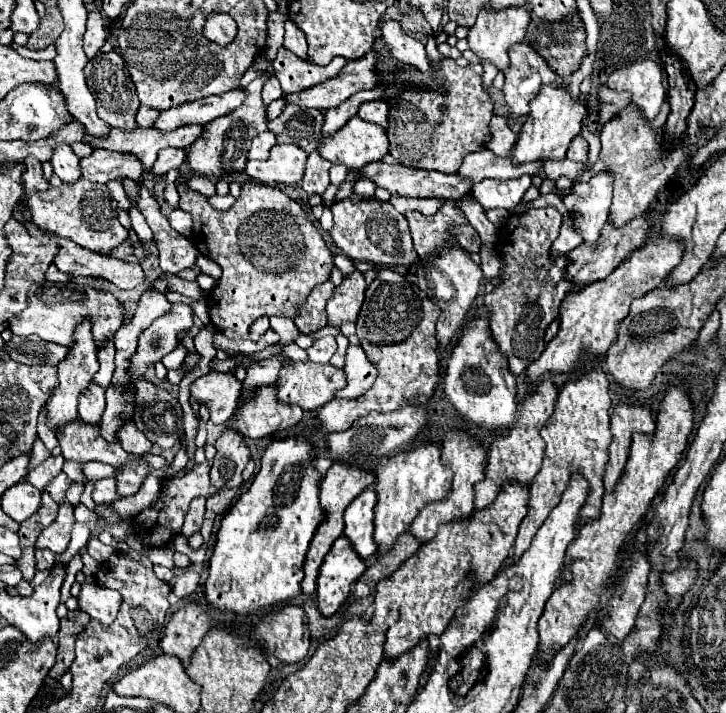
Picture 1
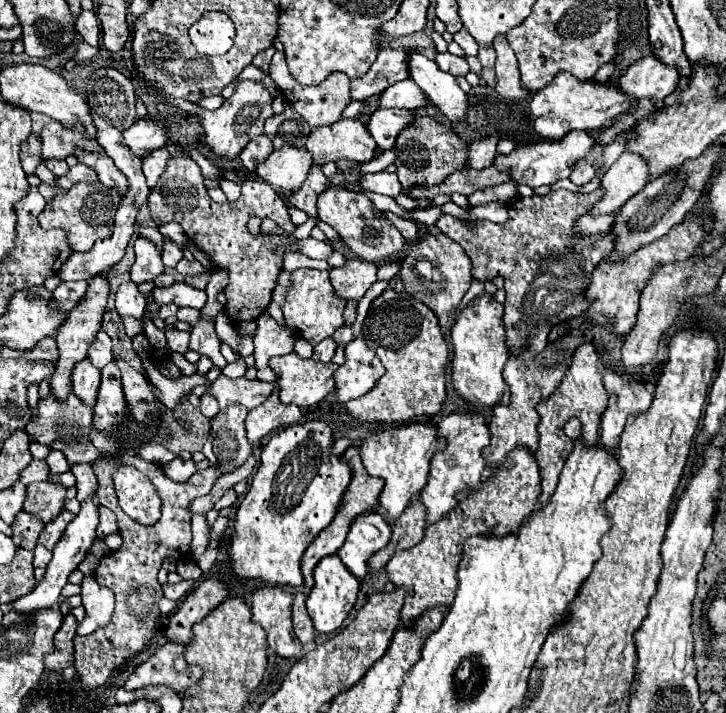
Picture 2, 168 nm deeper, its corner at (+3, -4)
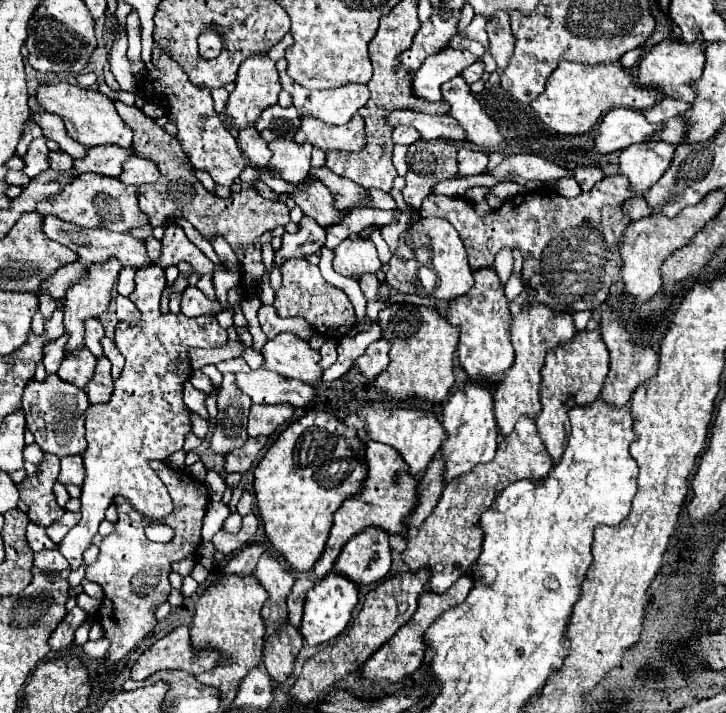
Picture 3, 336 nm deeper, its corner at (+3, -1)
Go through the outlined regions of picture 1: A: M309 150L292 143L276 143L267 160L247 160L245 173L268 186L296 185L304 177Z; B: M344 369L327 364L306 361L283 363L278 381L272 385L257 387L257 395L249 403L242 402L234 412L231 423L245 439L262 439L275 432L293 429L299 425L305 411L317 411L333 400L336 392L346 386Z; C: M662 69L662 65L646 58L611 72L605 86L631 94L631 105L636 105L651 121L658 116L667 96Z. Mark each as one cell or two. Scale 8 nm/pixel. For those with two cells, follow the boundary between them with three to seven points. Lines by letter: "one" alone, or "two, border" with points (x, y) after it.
A: one
B: two, border (275, 384), (276, 396), (279, 399), (285, 403), (296, 404), (304, 411)
C: one

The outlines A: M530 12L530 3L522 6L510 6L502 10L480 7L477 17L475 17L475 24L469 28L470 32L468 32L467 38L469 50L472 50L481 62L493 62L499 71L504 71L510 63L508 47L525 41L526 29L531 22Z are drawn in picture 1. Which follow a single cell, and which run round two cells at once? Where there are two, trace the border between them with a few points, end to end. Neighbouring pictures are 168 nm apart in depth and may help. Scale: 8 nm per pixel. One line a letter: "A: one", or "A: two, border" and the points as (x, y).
A: one

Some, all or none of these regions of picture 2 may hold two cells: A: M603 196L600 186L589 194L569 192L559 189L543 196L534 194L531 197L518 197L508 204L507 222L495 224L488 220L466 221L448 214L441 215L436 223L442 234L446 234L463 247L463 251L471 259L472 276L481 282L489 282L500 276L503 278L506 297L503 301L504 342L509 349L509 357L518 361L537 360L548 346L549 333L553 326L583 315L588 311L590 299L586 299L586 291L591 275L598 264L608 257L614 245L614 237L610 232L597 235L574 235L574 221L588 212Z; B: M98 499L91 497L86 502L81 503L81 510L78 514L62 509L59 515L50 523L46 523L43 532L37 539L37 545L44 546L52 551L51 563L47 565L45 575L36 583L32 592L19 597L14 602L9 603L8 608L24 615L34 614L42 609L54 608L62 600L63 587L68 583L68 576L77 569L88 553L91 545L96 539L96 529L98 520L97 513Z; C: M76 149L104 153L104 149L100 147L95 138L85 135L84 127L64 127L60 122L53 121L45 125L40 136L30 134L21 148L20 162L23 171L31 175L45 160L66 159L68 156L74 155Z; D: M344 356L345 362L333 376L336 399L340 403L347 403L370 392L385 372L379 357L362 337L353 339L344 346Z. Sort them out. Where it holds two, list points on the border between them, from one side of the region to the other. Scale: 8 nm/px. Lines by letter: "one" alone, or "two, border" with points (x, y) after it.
A: one
B: two, border (76, 515), (68, 523), (52, 551)
C: two, border (40, 136), (39, 157), (43, 161)
D: one

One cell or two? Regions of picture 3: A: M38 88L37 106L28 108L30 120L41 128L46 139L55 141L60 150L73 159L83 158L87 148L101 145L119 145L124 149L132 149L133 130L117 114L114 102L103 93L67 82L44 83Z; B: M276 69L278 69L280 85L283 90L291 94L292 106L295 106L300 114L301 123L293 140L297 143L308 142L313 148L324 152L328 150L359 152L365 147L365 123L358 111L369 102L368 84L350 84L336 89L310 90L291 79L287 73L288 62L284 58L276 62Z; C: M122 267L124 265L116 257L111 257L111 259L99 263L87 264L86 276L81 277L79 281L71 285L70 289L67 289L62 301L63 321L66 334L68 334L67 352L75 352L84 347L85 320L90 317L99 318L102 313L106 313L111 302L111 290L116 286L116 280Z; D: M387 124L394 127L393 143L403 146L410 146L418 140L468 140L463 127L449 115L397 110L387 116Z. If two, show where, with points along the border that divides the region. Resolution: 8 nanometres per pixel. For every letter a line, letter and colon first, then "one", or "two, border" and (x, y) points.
A: two, border (37, 105), (53, 112), (62, 121), (66, 131), (87, 147)
B: two, border (357, 113), (339, 125), (327, 123), (312, 115), (300, 115)
C: one
D: two, border (394, 128), (399, 124), (410, 125), (422, 139)

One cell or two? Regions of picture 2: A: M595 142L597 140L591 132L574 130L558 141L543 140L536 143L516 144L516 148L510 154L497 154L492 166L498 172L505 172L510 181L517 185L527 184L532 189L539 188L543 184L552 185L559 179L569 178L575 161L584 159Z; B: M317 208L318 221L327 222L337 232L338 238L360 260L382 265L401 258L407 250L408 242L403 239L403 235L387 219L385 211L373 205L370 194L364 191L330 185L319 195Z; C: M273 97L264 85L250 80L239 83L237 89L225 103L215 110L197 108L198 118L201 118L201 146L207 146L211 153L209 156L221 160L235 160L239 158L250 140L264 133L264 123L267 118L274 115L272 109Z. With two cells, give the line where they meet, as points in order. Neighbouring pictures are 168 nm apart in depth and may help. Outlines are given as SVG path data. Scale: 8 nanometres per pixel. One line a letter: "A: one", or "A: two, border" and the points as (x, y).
A: one
B: one
C: one

